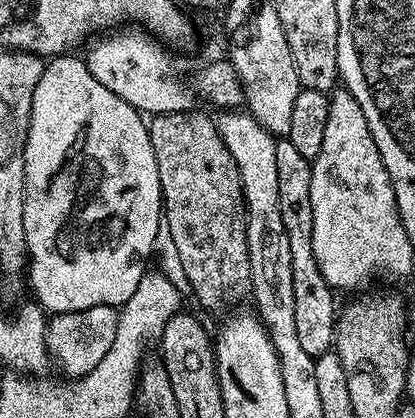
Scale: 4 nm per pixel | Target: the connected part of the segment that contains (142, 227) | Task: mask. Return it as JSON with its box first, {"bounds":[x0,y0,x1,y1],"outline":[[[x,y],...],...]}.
{"bounds":[23,54,163,310],"outline":[[[60,54],[44,67],[41,82],[33,90],[33,106],[31,107],[31,125],[27,131],[27,141],[23,151],[25,158],[25,190],[23,191],[23,217],[25,218],[25,242],[29,257],[29,273],[35,283],[34,299],[47,310],[74,310],[113,304],[122,306],[129,294],[137,290],[137,282],[141,282],[143,273],[148,271],[147,259],[155,248],[155,239],[161,236],[163,220],[163,195],[157,170],[157,158],[153,158],[151,133],[146,119],[129,102],[117,98],[113,90],[105,90],[97,78],[87,69],[86,63],[75,54]]]}

